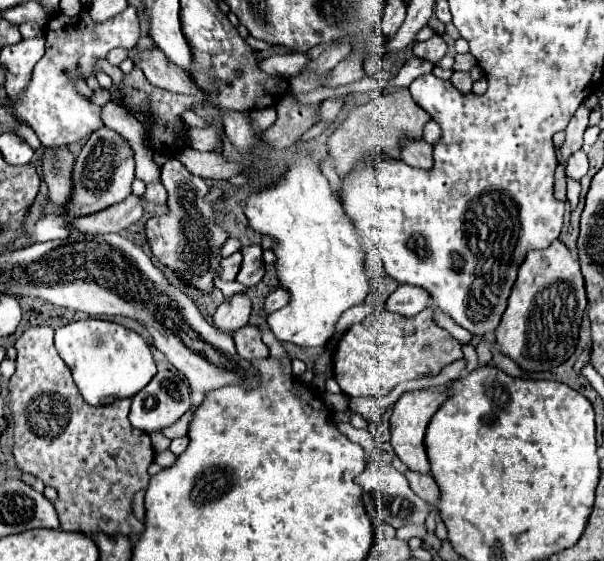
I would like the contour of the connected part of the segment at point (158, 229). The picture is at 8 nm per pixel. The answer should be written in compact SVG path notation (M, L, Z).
M176 157L164 163L162 183L168 191L166 217L148 219L144 225L152 255L162 265L176 271L180 281L186 285L210 293L214 289L214 277L220 271L220 247L228 239L228 233L216 223L216 217L212 217L214 205L206 201L210 187L204 183L204 179L192 175Z

